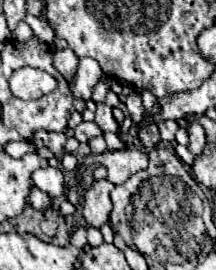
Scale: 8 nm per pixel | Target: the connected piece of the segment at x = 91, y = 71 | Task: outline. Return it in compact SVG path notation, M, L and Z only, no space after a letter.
M80 58L78 60L78 68L76 68L76 74L74 78L68 82L70 90L72 90L72 96L74 98L82 98L82 100L88 100L90 94L92 94L92 86L102 80L102 70L98 66L96 60L92 58Z

